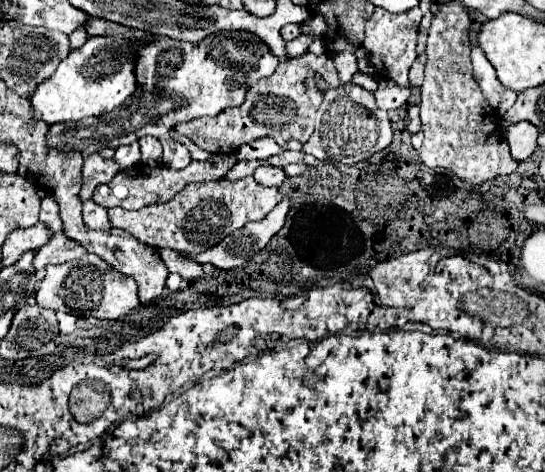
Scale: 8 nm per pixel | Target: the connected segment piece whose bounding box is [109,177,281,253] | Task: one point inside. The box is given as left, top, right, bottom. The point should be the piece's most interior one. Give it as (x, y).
(191, 222)

